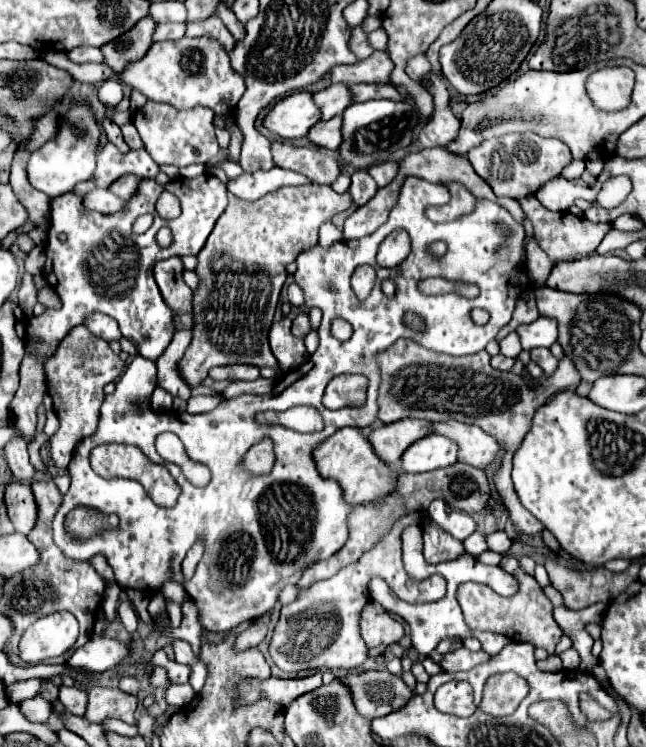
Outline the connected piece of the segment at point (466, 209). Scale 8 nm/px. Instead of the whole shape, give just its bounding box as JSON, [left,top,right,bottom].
[427,184,477,222]

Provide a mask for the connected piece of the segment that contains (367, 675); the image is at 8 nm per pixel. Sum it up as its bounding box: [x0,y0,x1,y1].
[343,670,413,718]

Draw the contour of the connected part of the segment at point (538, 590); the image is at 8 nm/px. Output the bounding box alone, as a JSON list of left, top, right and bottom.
[457,568,563,650]

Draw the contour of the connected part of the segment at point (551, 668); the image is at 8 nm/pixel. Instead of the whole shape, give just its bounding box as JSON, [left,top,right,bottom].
[537,656,563,672]

